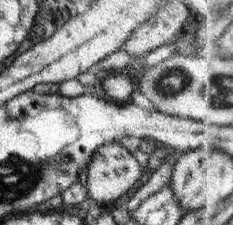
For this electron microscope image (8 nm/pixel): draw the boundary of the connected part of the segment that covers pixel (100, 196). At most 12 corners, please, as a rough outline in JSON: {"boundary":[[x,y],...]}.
{"boundary":[[118,142],[87,162],[87,196],[110,206],[142,174]]}

